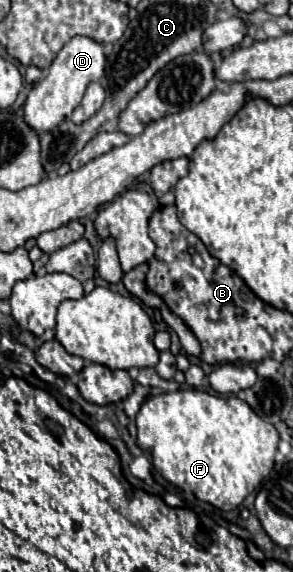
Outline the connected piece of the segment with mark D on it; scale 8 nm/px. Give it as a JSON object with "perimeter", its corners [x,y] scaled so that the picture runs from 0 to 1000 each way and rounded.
{"perimeter":[[[253,63],[198,91],[177,115],[164,119],[164,129],[137,143],[123,143],[109,161],[96,164],[96,171],[82,178],[82,210],[130,231],[184,227],[273,182],[294,150],[355,133],[355,115],[362,115],[355,77],[341,77],[300,63]]]}

